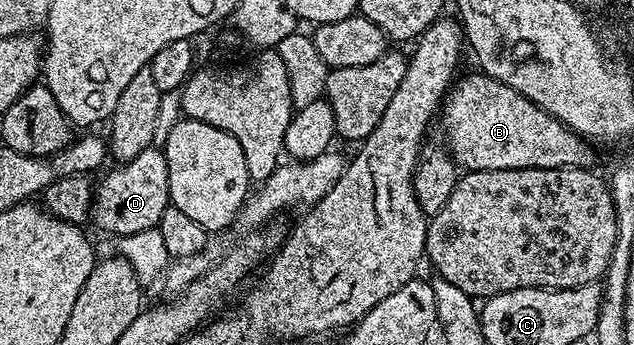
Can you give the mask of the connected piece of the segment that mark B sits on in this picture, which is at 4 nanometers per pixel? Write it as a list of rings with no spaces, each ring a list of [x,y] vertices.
[[[480,73],[460,79],[452,84],[439,112],[439,123],[441,119],[441,127],[445,130],[444,142],[458,168],[465,171],[490,171],[491,169],[592,168],[594,166],[592,151],[594,148],[590,140],[577,135],[566,123],[559,122],[554,115],[548,115],[539,105],[523,97],[523,93],[511,89],[511,85],[503,85],[503,81]]]

